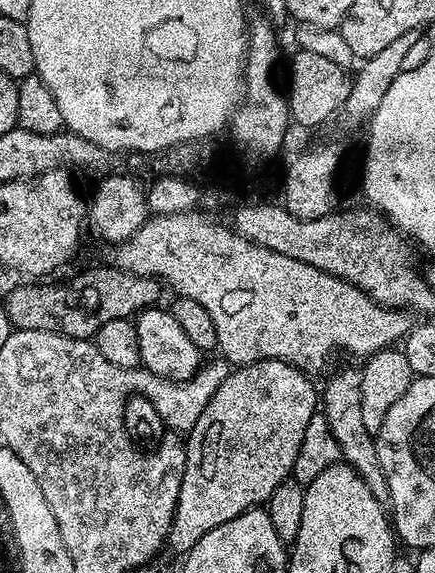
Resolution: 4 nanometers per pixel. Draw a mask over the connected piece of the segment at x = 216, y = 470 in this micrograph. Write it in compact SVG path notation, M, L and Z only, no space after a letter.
M263 360L262 362L252 362L249 366L230 369L223 384L219 384L219 388L211 396L210 402L203 408L202 414L194 426L188 430L187 437L184 439L185 467L183 468L183 480L179 488L179 500L175 508L175 516L169 529L168 549L173 549L178 556L184 556L204 534L211 532L211 528L219 528L219 524L223 524L227 520L235 520L235 516L268 503L275 488L279 488L279 484L283 484L292 475L295 456L299 456L299 444L303 444L303 432L307 432L307 424L311 424L314 414L318 413L319 394L316 389L313 391L313 382L314 379L310 375L304 374L299 368L295 368L283 360Z

